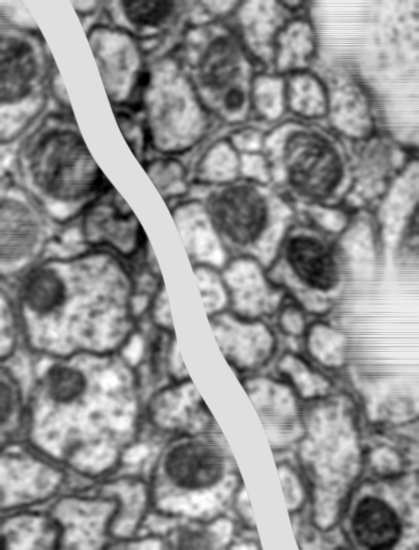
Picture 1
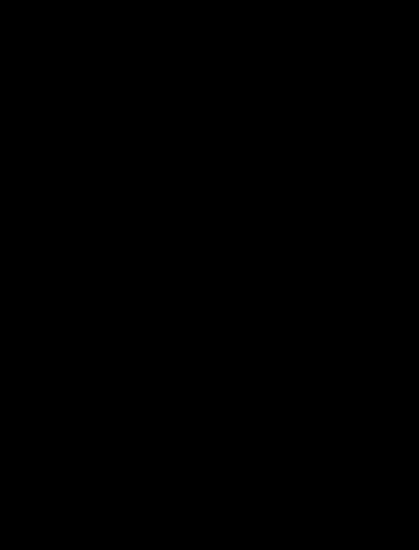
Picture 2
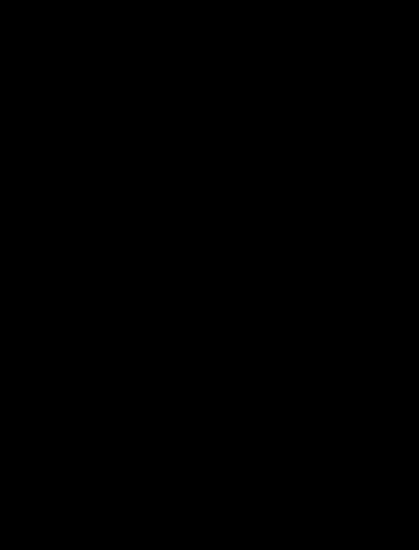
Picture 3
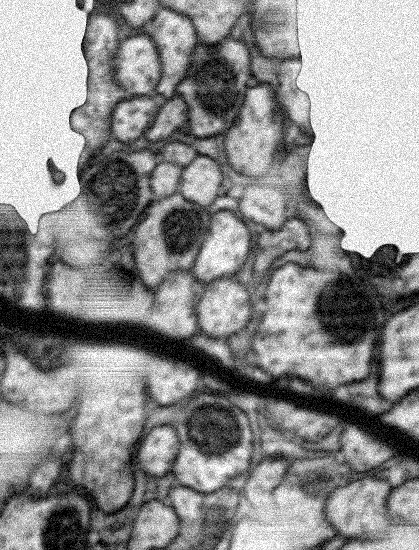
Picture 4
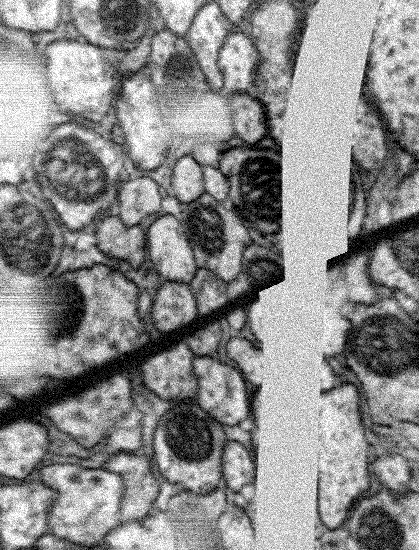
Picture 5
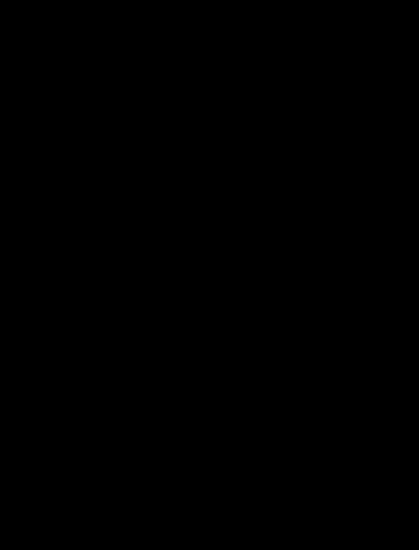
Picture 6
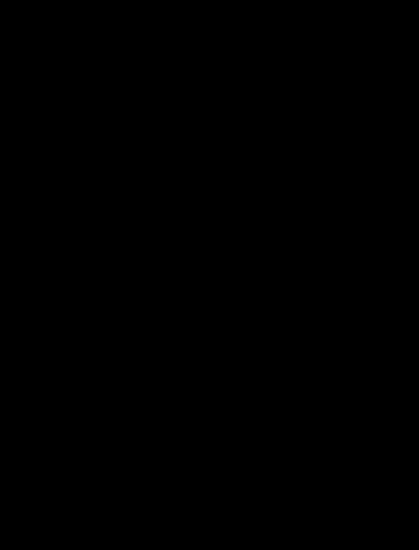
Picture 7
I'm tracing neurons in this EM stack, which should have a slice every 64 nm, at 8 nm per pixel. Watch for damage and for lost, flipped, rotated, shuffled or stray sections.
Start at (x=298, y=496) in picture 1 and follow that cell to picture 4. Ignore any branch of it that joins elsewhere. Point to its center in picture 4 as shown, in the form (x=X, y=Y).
(x=157, y=454)

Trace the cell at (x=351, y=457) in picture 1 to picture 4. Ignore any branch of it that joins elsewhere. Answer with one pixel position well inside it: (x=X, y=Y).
(x=112, y=415)

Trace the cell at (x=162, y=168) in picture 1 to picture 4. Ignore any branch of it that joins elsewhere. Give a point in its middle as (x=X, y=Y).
(x=266, y=204)

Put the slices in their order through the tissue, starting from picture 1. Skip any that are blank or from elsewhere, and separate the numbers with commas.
1, 5, 4

